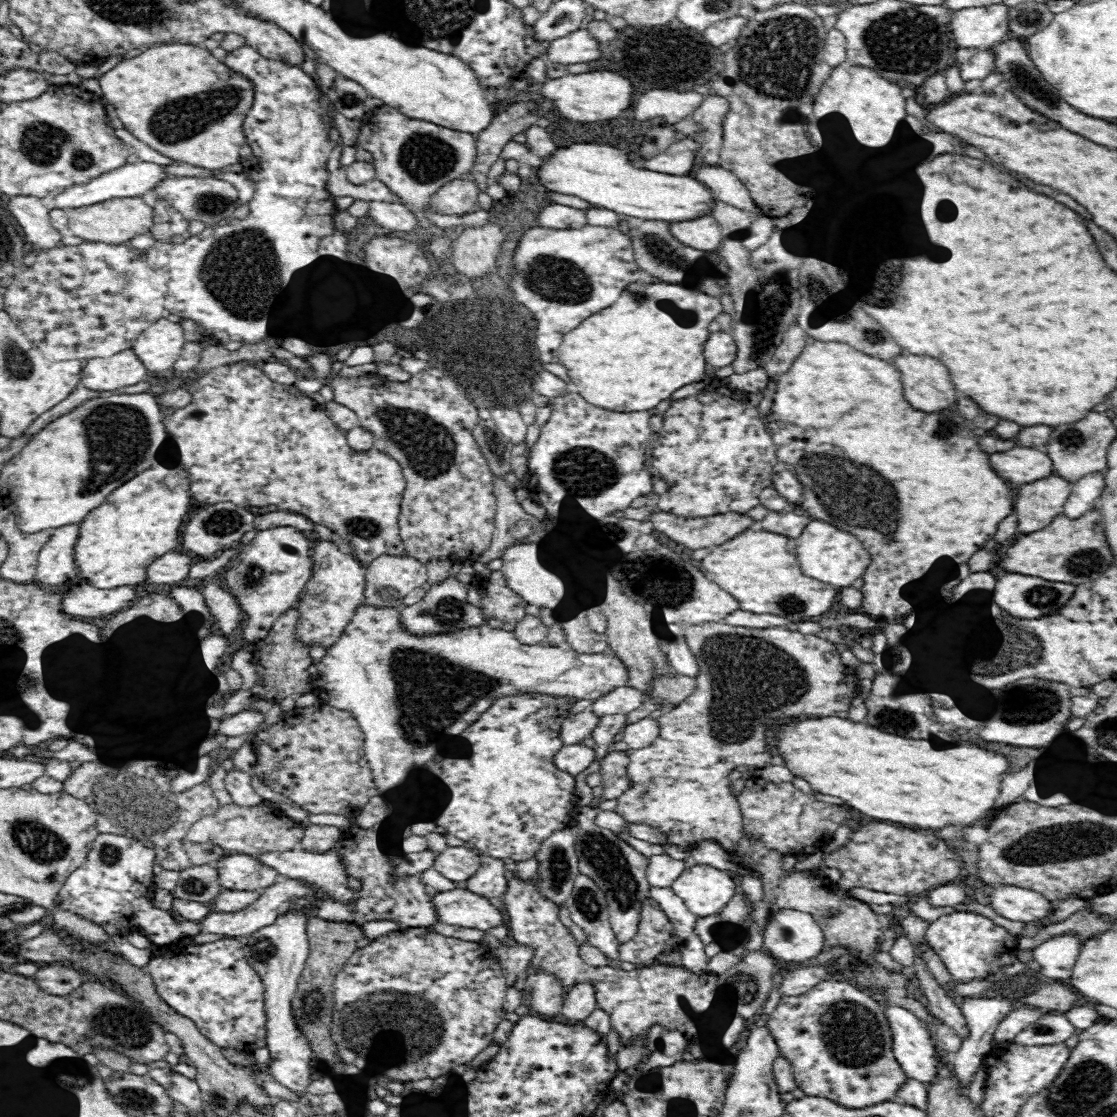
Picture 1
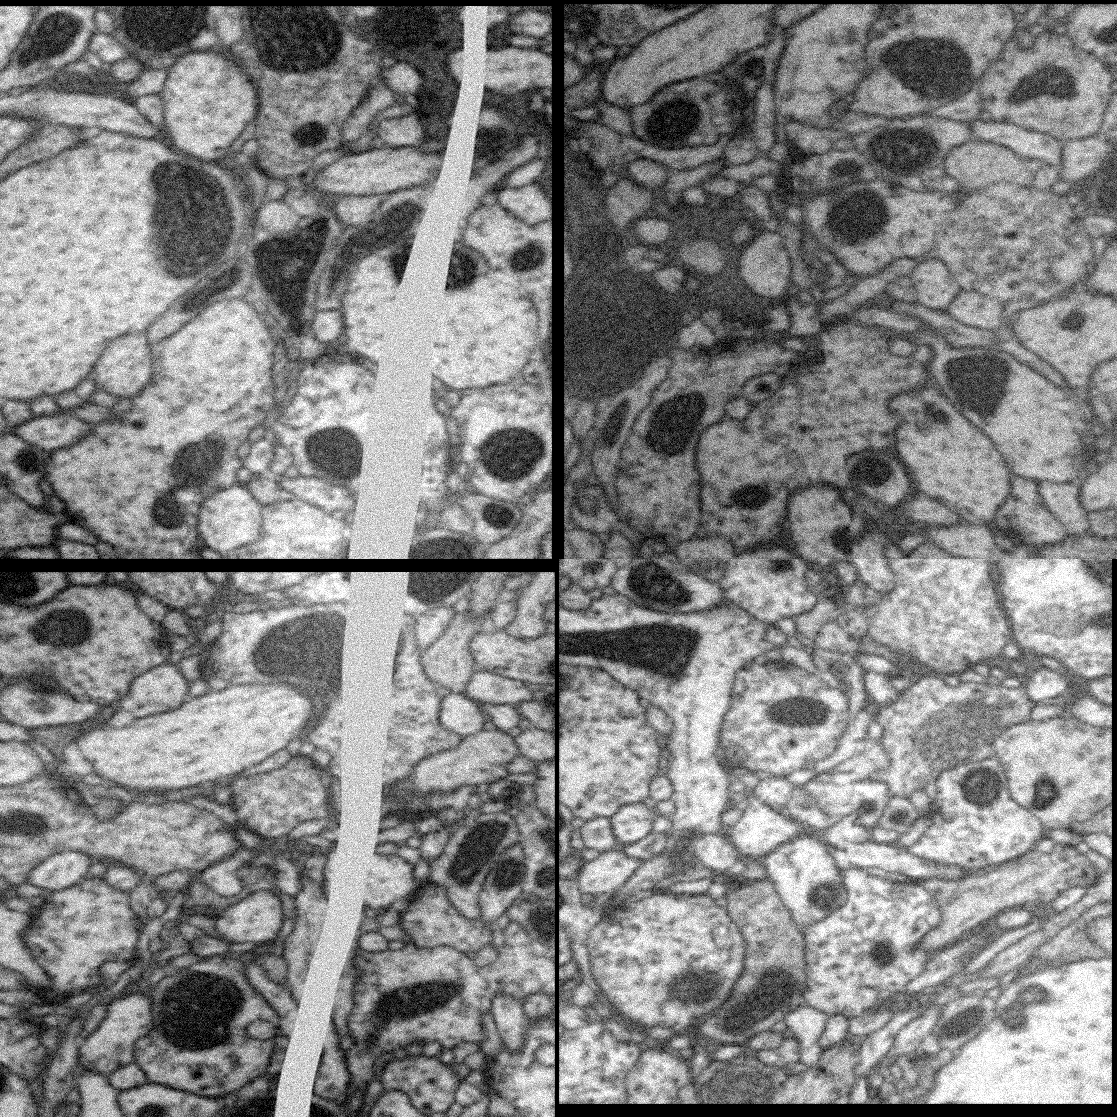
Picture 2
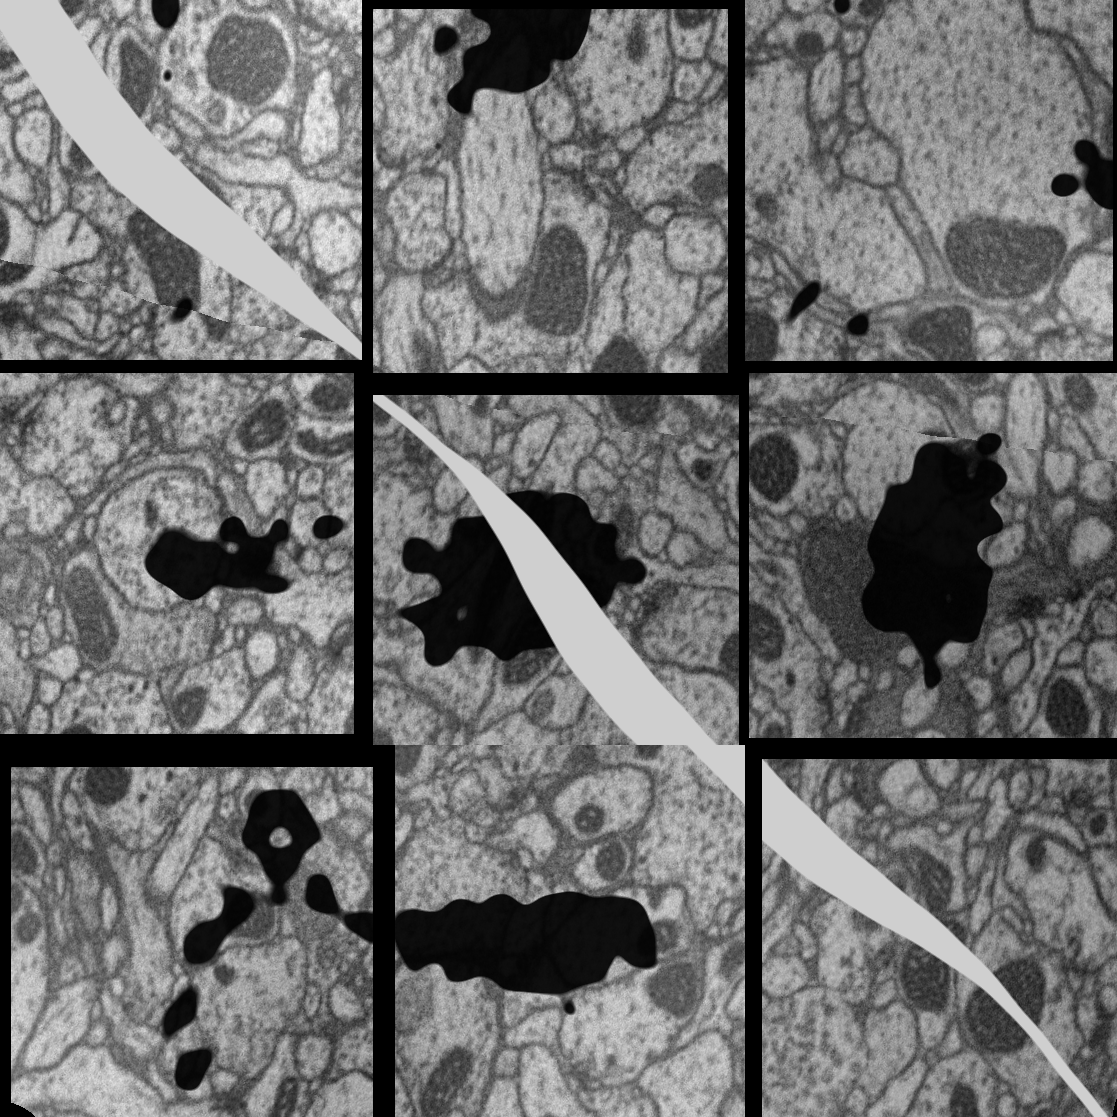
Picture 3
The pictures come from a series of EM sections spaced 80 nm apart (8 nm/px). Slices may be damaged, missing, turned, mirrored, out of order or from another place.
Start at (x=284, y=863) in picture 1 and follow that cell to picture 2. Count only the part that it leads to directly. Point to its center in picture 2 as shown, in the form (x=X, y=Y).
(x=763, y=829)

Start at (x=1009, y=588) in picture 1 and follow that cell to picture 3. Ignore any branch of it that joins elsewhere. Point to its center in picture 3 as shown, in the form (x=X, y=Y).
(x=690, y=17)

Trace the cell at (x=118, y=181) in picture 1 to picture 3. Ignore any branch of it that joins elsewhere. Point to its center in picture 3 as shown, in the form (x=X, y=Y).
(x=887, y=1111)

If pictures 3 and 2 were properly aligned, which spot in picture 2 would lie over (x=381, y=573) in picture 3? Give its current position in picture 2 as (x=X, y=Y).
(x=630, y=760)

